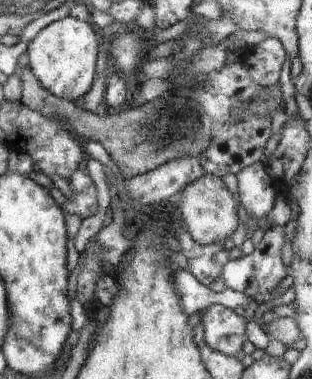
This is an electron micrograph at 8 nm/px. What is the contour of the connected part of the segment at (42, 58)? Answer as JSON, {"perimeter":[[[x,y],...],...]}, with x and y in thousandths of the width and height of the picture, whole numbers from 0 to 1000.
{"perimeter":[[[215,42],[167,58],[93,106],[83,132],[90,174],[144,237],[234,272],[288,243],[308,211],[311,150],[327,121],[324,98],[308,82],[282,58]]]}

